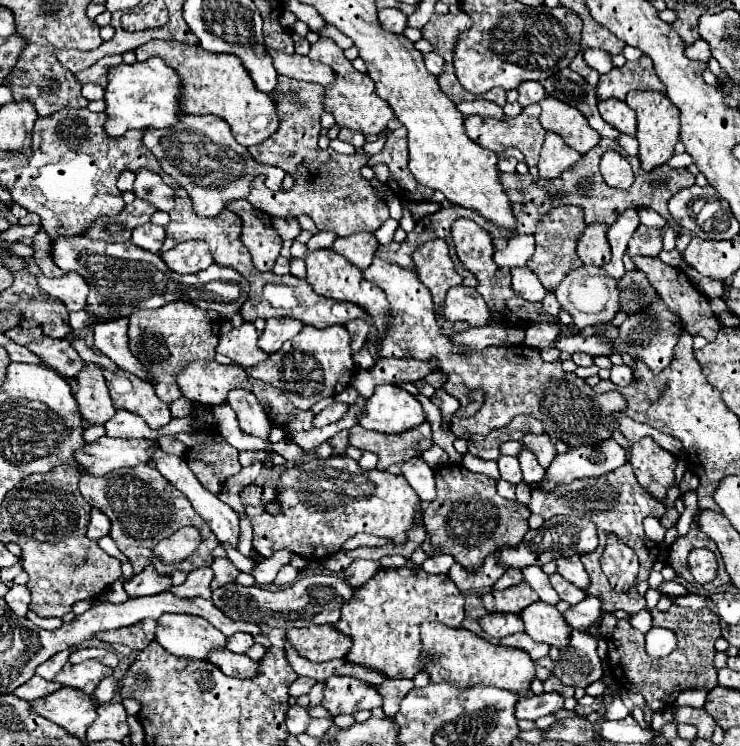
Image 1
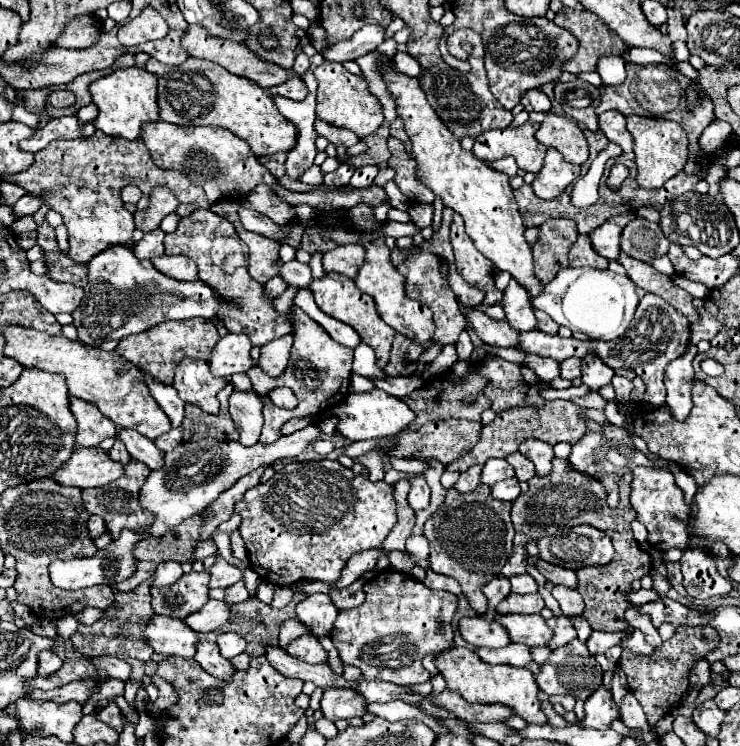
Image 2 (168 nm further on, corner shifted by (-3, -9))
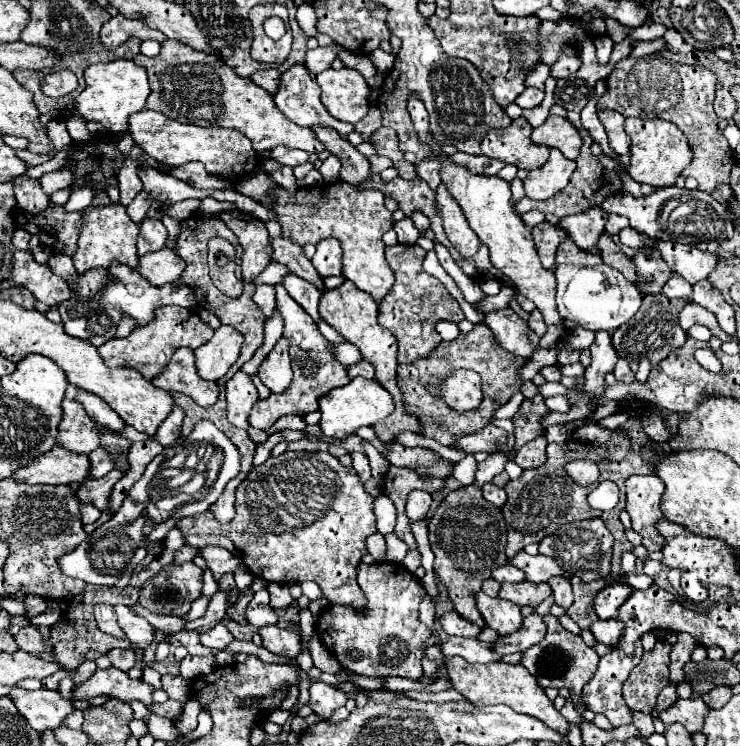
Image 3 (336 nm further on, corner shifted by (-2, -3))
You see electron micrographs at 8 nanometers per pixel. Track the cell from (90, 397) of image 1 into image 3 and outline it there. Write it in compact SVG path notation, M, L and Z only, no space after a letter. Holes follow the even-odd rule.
M73 397L63 399L63 421L59 423L59 443L75 453L91 453L99 447L97 423Z

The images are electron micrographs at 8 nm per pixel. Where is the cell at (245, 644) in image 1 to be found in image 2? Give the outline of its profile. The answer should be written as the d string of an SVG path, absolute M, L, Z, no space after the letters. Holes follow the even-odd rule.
M224 631L224 633L220 633L218 639L216 639L216 645L220 649L220 655L226 657L226 659L236 657L236 655L240 655L246 649L244 637L240 637L236 631Z

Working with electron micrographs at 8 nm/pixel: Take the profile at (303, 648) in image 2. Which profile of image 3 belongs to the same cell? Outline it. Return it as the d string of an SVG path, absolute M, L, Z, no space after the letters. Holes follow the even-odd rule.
M269 625L269 627L261 627L259 635L263 637L263 647L269 649L271 653L275 653L275 655L295 659L303 651L301 637L297 633L293 633L293 631L289 631L289 629Z

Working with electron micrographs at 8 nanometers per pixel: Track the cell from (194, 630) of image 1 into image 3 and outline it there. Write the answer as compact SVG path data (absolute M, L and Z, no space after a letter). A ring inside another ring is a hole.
M115 605L115 613L119 627L127 633L127 639L131 643L141 649L151 647L151 643L155 641L155 627L151 627L151 623L147 623L143 615L135 615L135 611L131 611L131 607L127 605Z

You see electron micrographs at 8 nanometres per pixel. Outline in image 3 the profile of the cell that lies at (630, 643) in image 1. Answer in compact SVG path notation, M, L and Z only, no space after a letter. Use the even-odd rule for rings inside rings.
M659 639L649 653L643 653L641 663L631 671L623 685L623 697L633 711L651 713L661 689L671 685L669 653L671 645L665 639Z

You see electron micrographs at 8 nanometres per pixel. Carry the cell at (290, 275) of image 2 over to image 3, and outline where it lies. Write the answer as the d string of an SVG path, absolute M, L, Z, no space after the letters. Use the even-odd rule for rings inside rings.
M271 263L271 267L267 267L267 271L263 271L255 283L271 283L271 285L277 285L283 281L283 277L287 277L287 273L291 273L291 269L283 263Z

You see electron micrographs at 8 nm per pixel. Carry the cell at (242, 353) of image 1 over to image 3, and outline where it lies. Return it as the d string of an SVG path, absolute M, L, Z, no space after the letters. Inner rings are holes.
M221 325L209 343L195 349L197 373L207 381L219 381L227 369L239 359L243 345L243 333L231 325Z

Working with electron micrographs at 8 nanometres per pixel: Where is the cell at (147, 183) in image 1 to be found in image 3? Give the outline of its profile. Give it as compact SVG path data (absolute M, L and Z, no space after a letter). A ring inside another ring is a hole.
M203 197L201 201L199 201L199 213L203 213L203 215L217 215L217 213L221 213L221 211L225 211L225 209L237 209L237 205L235 203L229 203L229 201L217 201L217 199L213 199L213 197Z

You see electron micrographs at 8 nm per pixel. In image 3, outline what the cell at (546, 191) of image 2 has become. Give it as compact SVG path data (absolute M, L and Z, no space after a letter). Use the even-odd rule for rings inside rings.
M551 149L551 155L547 163L539 169L533 169L527 179L523 181L525 185L525 195L529 199L549 199L555 193L559 193L563 187L569 185L569 179L575 171L575 161L567 159L563 153Z

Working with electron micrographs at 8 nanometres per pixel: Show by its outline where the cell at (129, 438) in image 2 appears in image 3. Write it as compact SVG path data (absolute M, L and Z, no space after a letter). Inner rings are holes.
M79 389L73 391L73 393L75 393L75 399L83 403L87 415L89 415L99 427L107 427L107 429L117 431L117 433L121 433L121 431L125 429L125 421L123 421L103 399L99 399L97 395L91 395L91 393L87 393L87 391L79 391Z

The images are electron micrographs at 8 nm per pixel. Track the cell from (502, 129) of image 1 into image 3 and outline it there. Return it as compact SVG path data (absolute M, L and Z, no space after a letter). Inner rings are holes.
M517 117L509 127L497 127L487 131L481 141L481 151L487 157L513 163L519 169L533 171L541 167L549 157L549 147L531 143L533 127L525 117Z

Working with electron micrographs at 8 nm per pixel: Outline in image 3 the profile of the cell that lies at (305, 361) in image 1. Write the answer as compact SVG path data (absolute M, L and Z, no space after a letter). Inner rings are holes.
M281 283L275 285L275 289L277 289L277 309L281 311L281 315L285 319L283 337L287 337L291 341L293 381L291 381L291 387L287 387L287 391L283 391L283 395L271 393L267 399L259 399L255 403L255 407L251 409L251 415L249 415L249 421L255 429L269 429L283 415L307 415L311 411L317 411L319 409L319 399L323 395L327 395L327 391L331 391L335 387L341 387L349 381L347 367L343 367L335 359L333 347L319 333L317 323L303 311L303 307L299 307L297 301L293 301L289 297L289 293L283 289Z

